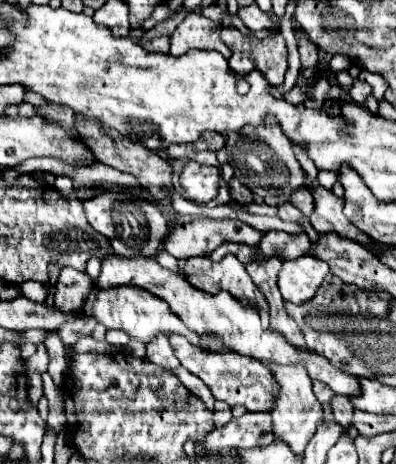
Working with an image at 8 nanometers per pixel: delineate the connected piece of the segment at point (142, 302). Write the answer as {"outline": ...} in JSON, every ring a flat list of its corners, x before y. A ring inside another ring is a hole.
{"outline":[[94,286,88,298,84,300,84,314,96,318,106,328,118,328,126,332,130,338,136,338,144,344,154,340,160,333,175,333,188,338,196,346,202,346,200,338,171,311,166,302,156,298,148,290,140,290,138,286,112,286,112,288]]}

